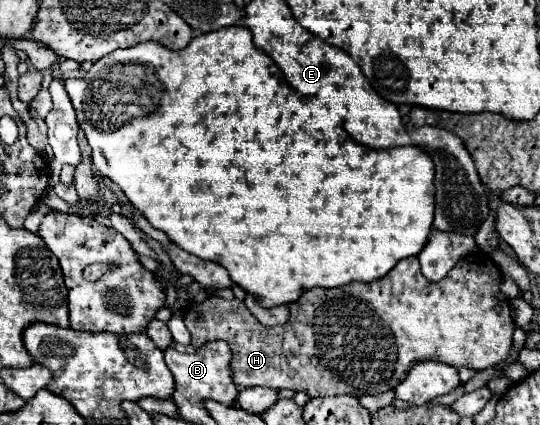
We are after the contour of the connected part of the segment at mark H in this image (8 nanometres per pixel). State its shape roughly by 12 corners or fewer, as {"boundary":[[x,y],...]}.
{"boundary":[[470,253],[308,289],[286,325],[222,297],[234,383],[310,397],[396,389],[418,361],[482,371],[512,349],[502,275]]}

